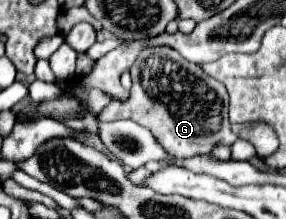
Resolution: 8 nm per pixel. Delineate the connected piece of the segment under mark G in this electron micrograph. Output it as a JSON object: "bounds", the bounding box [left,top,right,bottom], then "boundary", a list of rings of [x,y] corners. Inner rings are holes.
{"bounds":[100,47,238,159],"boundary":[[[170,47],[142,49],[132,69],[130,99],[126,103],[112,101],[100,113],[102,121],[132,119],[150,129],[154,139],[170,157],[190,159],[206,155],[214,145],[232,145],[238,135],[232,133],[228,121],[228,91],[224,85],[204,73],[196,63],[186,61]]]}

